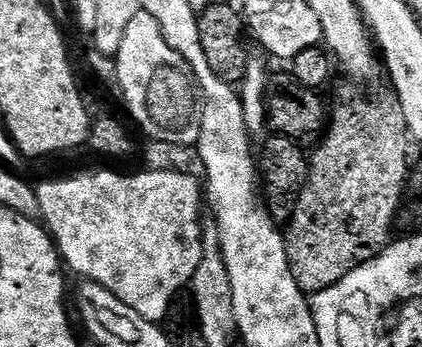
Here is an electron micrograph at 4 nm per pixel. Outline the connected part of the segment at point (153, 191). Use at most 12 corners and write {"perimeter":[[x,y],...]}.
{"perimeter":[[177,170],[36,187],[82,279],[148,322],[203,256],[203,186]]}

